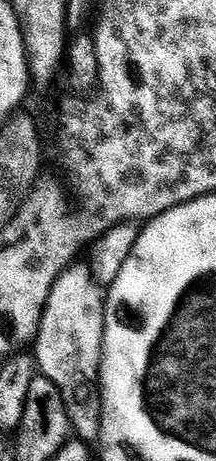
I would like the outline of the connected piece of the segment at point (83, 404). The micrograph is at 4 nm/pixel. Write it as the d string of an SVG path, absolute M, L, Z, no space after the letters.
M77 260L70 264L57 277L57 282L49 294L50 303L62 302L57 314L65 318L69 326L60 326L53 322L42 325L37 331L35 347L35 366L40 377L46 378L59 390L65 402L66 412L70 416L72 433L86 444L97 444L101 441L101 349L105 343L105 327L77 326L81 318L104 319L107 294L93 274Z

